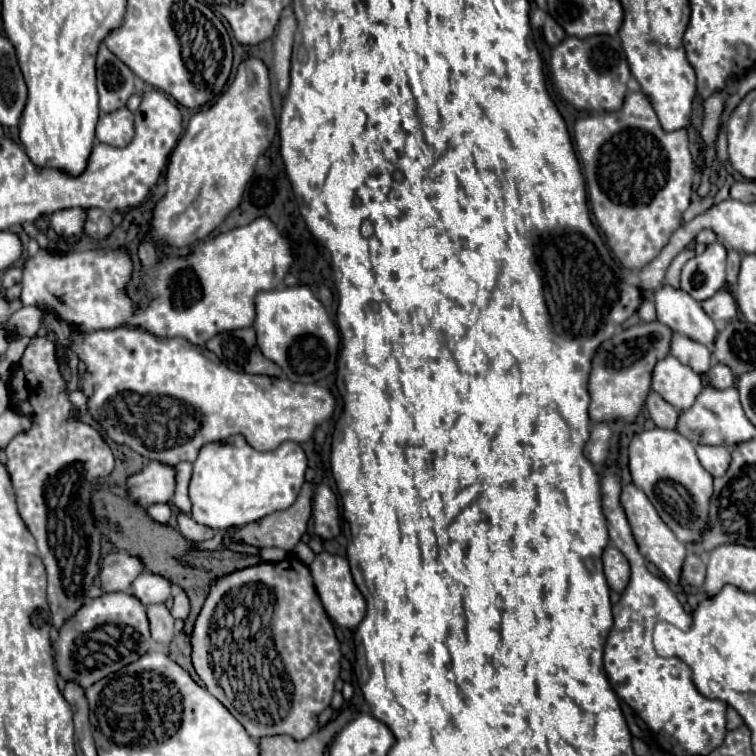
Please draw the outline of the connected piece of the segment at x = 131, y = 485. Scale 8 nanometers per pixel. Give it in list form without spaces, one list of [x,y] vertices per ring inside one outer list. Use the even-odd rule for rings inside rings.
[[[148,462],[140,472],[128,476],[126,490],[134,504],[150,506],[156,502],[170,502],[174,494],[174,468],[160,462]]]

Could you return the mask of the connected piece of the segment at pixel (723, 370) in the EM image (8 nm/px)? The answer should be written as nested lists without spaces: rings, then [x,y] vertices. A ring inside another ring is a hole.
[[[722,364],[712,366],[708,380],[712,386],[716,386],[716,390],[726,390],[726,388],[734,386],[734,374],[730,372],[728,366],[722,366]]]

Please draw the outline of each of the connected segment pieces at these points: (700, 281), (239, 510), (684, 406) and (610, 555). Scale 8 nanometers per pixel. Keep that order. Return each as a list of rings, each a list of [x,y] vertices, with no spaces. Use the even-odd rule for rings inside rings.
[[[712,242],[706,252],[688,260],[682,268],[680,288],[694,300],[704,302],[712,298],[726,284],[726,248]]]
[[[232,436],[220,444],[206,444],[194,462],[190,480],[192,518],[212,530],[228,530],[290,508],[304,484],[306,468],[306,454],[296,442],[282,442],[276,450],[268,452],[254,450],[242,436]]]
[[[670,354],[656,364],[652,390],[676,410],[684,412],[696,402],[696,396],[702,392],[702,380],[690,366],[684,366]]]
[[[608,546],[604,550],[602,560],[604,560],[604,574],[608,580],[608,586],[614,592],[622,592],[630,580],[630,564],[628,564],[626,556],[618,548]]]

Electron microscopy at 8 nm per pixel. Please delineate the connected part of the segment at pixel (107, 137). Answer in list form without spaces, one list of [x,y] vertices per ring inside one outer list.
[[[120,108],[110,114],[102,114],[96,126],[96,138],[102,144],[126,146],[134,136],[134,118],[128,108]]]

